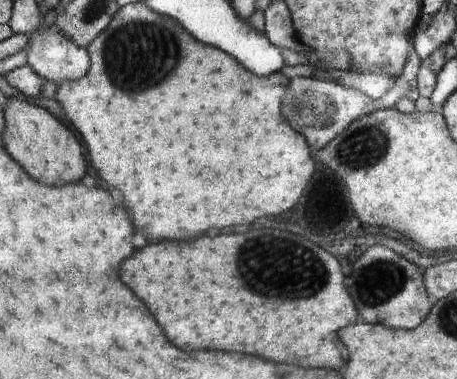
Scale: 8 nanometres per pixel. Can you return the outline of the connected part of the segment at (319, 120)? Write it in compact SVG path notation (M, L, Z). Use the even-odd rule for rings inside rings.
M410 45L401 82L395 84L386 95L377 100L352 87L342 87L330 81L295 76L290 78L286 97L282 97L282 117L286 117L286 121L290 121L290 125L294 125L294 129L298 129L298 133L302 133L306 141L310 141L310 147L314 151L322 149L358 118L368 116L369 113L380 109L393 108L402 97L406 97L410 89L416 89L420 64L421 60L417 56L414 45Z

